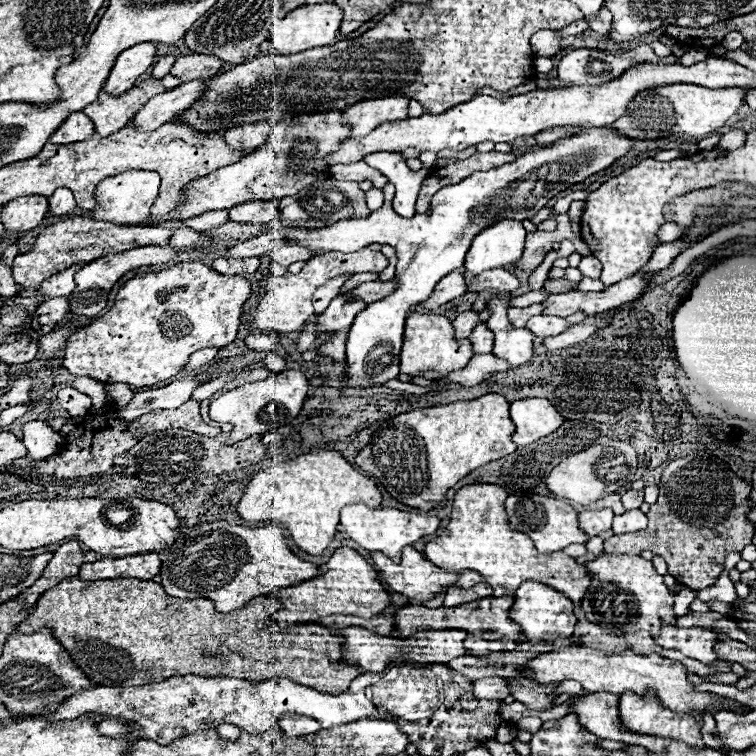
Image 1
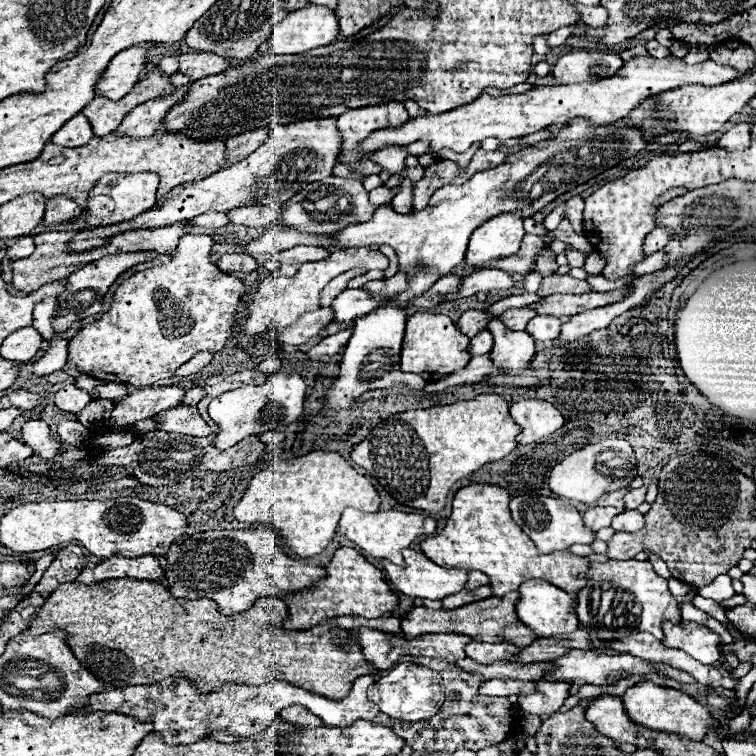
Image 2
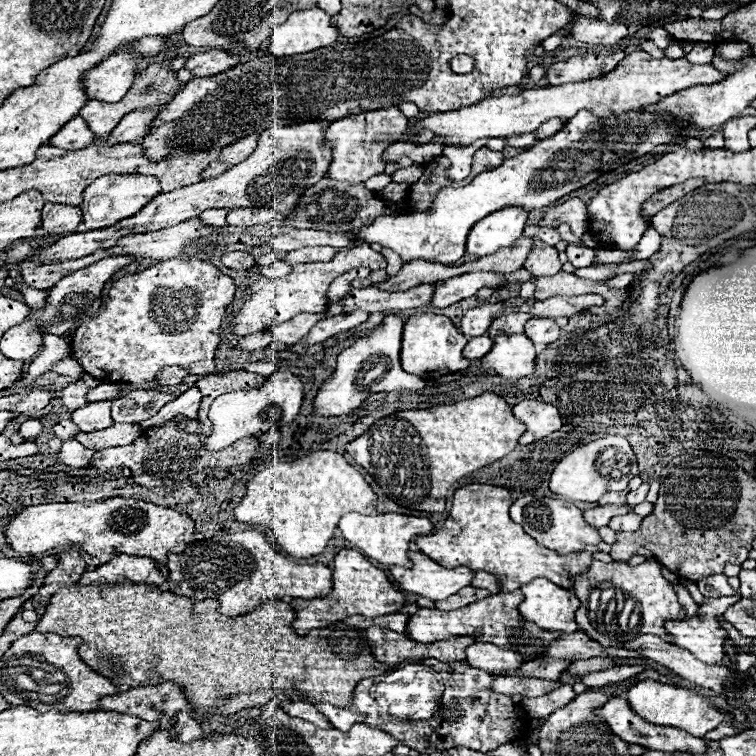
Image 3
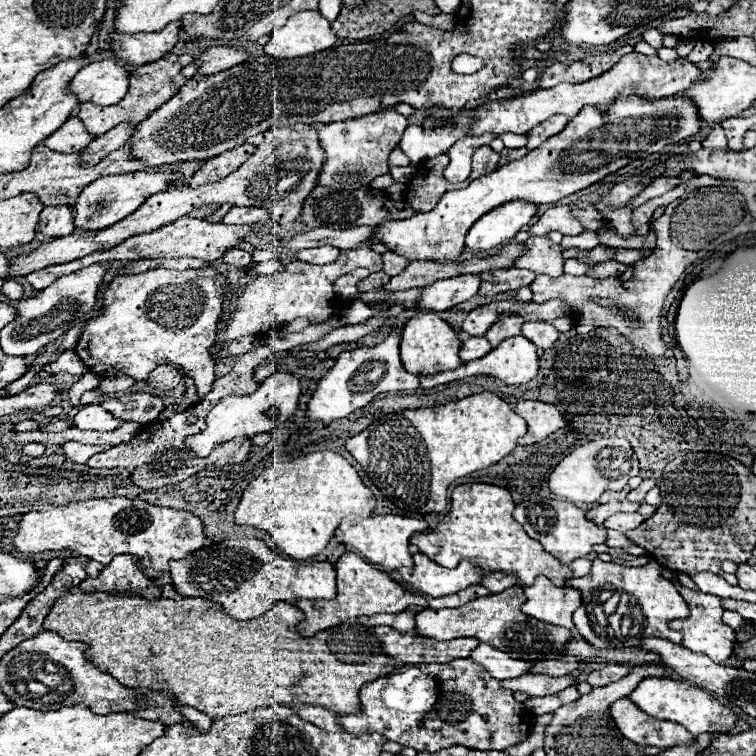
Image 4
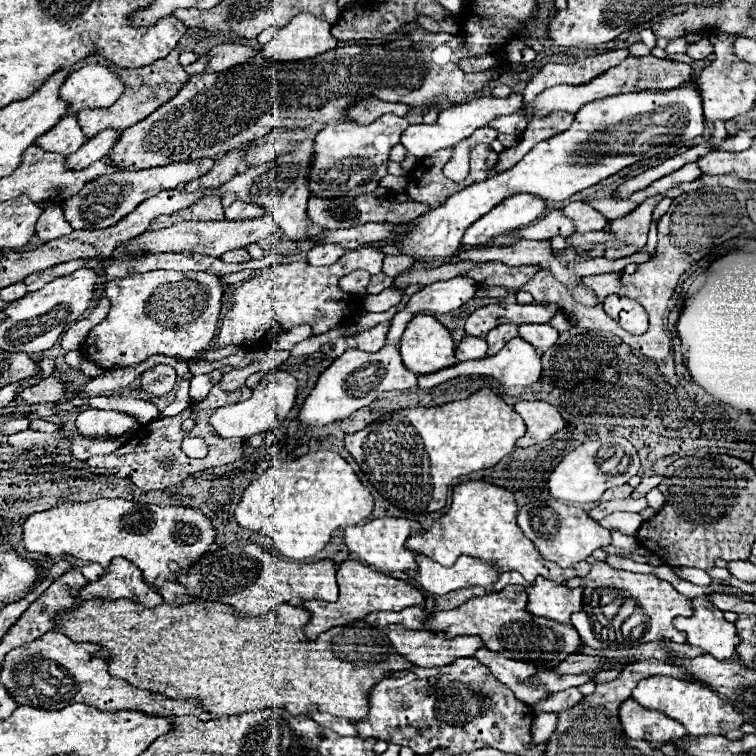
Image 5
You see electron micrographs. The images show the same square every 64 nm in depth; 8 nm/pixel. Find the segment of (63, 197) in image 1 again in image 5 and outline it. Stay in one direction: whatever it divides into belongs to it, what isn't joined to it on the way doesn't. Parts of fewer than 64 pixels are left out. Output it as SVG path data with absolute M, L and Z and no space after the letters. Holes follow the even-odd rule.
M60 208L44 210L44 214L36 224L36 238L40 238L42 244L62 238L64 234L70 234L70 232L72 232L72 226L64 220L64 214Z

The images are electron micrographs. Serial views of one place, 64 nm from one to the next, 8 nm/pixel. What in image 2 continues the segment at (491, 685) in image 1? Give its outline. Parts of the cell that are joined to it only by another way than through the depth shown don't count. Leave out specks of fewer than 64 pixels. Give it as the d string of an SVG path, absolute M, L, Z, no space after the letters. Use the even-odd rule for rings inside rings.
M488 680L480 688L480 694L484 696L520 696L520 694L534 694L536 692L536 682L526 682L526 680Z

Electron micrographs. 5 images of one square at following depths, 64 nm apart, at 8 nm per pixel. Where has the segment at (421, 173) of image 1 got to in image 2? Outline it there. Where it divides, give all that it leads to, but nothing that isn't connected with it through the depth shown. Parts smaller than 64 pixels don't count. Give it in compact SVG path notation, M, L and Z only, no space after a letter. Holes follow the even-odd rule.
M388 146L388 148L378 150L372 156L372 160L378 162L384 170L390 170L390 174L396 174L396 172L402 172L402 170L406 169L404 164L406 156L408 156L406 146ZM404 179L400 186L400 194L394 196L392 200L392 208L400 214L410 214L413 211L413 190L415 182Z

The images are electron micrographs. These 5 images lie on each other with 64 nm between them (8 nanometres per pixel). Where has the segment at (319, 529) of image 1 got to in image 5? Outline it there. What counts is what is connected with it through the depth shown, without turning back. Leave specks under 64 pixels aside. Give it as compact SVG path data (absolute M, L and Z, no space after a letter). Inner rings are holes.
M320 450L294 462L276 462L270 466L242 492L234 514L242 528L270 536L282 556L302 560L318 554L334 530L358 524L372 508L374 498L360 484L350 464L336 452Z

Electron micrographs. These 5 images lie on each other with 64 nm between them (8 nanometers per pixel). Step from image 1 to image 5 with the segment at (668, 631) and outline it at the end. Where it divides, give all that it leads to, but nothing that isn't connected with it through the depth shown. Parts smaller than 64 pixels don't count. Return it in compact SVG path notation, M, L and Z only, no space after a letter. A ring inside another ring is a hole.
M704 596L694 598L694 614L690 618L676 618L674 626L688 636L688 644L700 646L718 660L732 658L740 636L736 636L736 626L726 622L722 612L712 608Z

